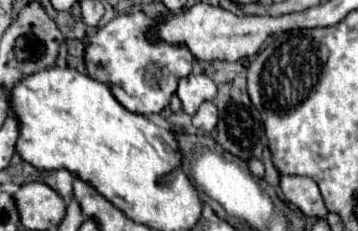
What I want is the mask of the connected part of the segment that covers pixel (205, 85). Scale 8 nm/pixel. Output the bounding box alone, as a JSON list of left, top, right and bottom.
[176,74,216,116]

